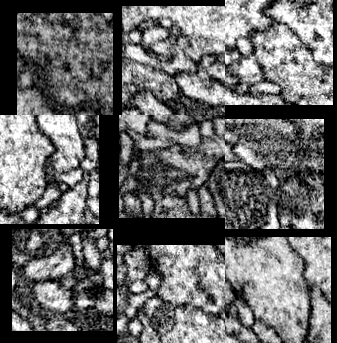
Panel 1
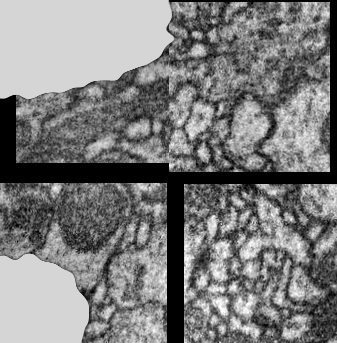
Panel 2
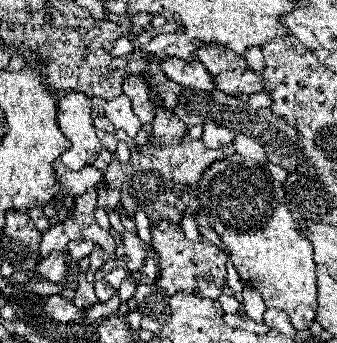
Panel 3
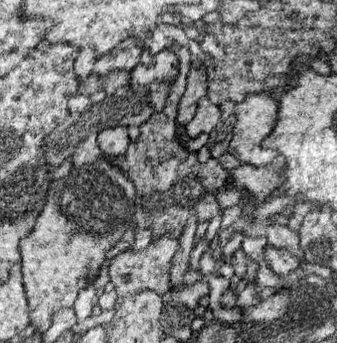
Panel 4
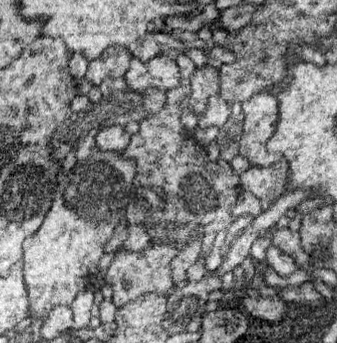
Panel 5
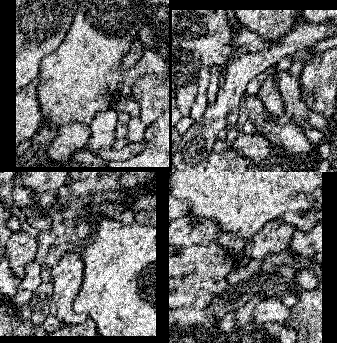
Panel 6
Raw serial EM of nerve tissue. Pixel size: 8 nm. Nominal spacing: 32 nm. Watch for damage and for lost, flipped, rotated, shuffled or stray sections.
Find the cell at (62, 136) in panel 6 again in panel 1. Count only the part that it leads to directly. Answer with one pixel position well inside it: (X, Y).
(267, 335)

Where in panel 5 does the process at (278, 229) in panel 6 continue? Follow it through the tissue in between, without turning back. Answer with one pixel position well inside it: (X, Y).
(113, 62)

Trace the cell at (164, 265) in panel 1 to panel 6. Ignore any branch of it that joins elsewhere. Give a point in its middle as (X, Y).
(152, 95)

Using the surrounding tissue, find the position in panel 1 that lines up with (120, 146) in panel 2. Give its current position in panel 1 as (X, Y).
(225, 155)

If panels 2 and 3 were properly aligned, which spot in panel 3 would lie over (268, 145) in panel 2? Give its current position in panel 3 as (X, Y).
(59, 142)

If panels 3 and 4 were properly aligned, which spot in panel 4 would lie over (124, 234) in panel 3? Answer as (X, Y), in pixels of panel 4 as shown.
(208, 233)

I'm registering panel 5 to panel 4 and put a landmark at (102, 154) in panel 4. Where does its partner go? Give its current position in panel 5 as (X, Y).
(102, 148)

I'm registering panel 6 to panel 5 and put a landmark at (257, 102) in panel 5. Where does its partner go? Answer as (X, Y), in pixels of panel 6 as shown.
(67, 266)

